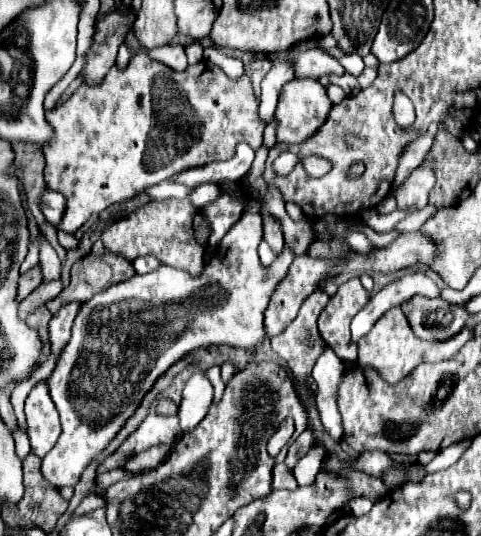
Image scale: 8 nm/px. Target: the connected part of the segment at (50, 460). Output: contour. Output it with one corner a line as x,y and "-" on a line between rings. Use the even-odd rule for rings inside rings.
245,212
243,218
227,232
227,238
223,238
215,256
205,266
199,278
191,278
189,274
183,274
181,270
169,266
159,266
149,274
133,276
125,282
119,282
81,304
71,328
71,338
59,354
53,374
47,378
49,396
57,406
63,430
57,444
43,458
41,466
43,476
53,486
75,486
79,482
83,470
99,452
103,452
111,444
125,422
135,414
143,396
175,362
179,362
193,350
209,344
257,348
263,342
263,312
267,310
277,284
285,278
295,254
293,250
285,248
283,254
273,262
273,266
263,268
259,266
257,256
257,246
262,239
261,216

